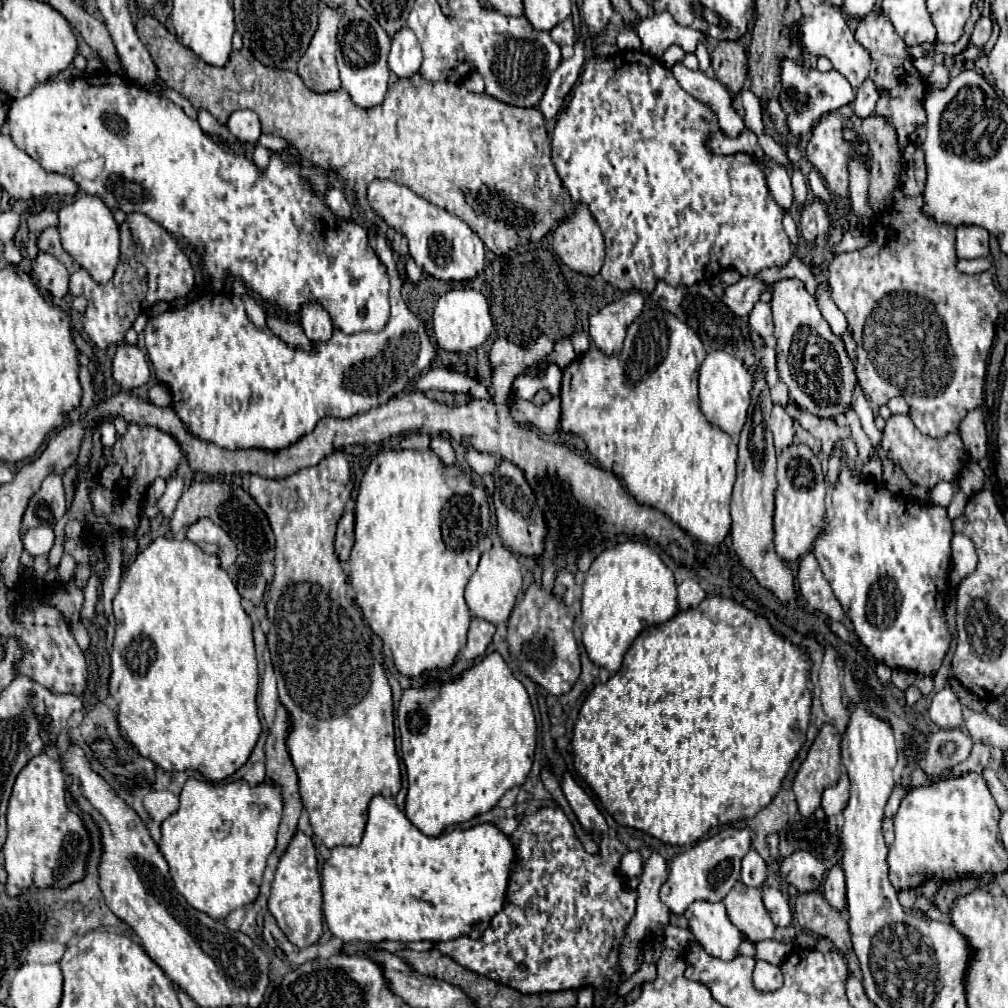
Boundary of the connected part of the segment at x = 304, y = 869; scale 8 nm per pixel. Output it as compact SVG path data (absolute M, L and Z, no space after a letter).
M296 830L292 842L286 852L280 856L280 862L274 872L274 882L268 898L268 908L276 918L280 930L288 936L288 940L300 948L306 948L318 942L322 934L322 880L318 874L316 848L308 834Z

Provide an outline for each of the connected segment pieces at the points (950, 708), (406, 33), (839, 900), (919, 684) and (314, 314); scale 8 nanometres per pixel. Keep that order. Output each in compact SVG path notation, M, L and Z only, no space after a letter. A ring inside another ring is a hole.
M950 686L942 688L934 694L930 704L930 718L936 726L948 730L948 728L960 728L962 724L962 704L958 696L952 692Z
M402 28L392 36L392 48L388 54L388 66L390 70L400 76L412 76L420 70L422 64L422 50L420 44L414 36L414 32L410 32L410 28Z
M834 866L828 872L824 882L824 898L830 902L830 906L838 908L838 912L846 912L846 884L840 866Z
M917 674L914 685L920 690L923 696L927 696L933 690L933 678Z
M310 302L302 306L300 324L306 336L314 342L326 342L332 336L332 320L328 312L318 302Z

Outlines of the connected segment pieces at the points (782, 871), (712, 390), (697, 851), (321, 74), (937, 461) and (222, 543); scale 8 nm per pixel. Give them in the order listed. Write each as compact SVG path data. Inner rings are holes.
M798 850L778 864L778 876L798 892L812 892L822 886L826 876L824 864L806 850Z
M714 350L704 358L700 366L700 408L710 424L718 426L730 436L740 434L746 422L746 410L750 406L750 390L752 376L736 356L726 354L722 350Z
M726 826L718 834L696 842L692 848L672 858L668 880L660 888L660 900L674 914L684 914L688 904L692 904L694 900L708 900L708 902L724 900L734 882L740 880L740 868L742 868L740 864L746 852L752 848L752 838L754 830L748 826L744 828Z
M318 2L318 6L318 30L310 42L310 48L298 62L298 74L308 88L316 92L330 92L340 88L340 76L336 68L336 36L342 8L330 8L322 2Z
M900 414L900 416L890 416L886 420L886 428L882 432L882 448L886 452L886 456L896 462L912 480L912 484L916 486L924 486L930 488L940 480L946 482L954 482L964 466L964 448L962 448L962 438L958 434L948 434L946 438L930 438L924 436L922 432L918 432L918 428L914 426L914 422L910 420L910 416Z
M202 518L202 520L194 522L192 526L188 526L186 538L190 542L194 542L198 548L202 548L204 552L216 554L222 562L222 568L230 568L236 562L236 556L238 556L236 544L210 518Z

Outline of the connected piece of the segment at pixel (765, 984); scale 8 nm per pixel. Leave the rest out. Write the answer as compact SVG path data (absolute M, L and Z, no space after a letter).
M756 962L754 968L754 988L760 992L774 992L782 986L782 972L770 962Z

